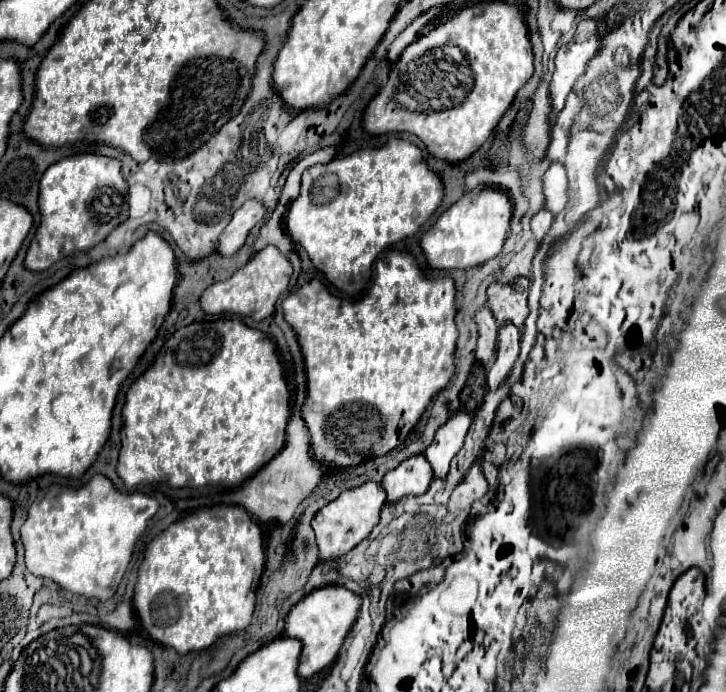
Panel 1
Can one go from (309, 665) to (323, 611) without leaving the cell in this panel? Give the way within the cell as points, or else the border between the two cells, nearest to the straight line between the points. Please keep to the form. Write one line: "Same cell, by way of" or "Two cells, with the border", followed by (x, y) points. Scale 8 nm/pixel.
Same cell, by way of (328, 646)

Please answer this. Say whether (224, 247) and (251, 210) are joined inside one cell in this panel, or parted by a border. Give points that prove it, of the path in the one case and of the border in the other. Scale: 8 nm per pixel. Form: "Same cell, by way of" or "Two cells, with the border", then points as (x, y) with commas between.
Same cell, by way of (241, 229)

